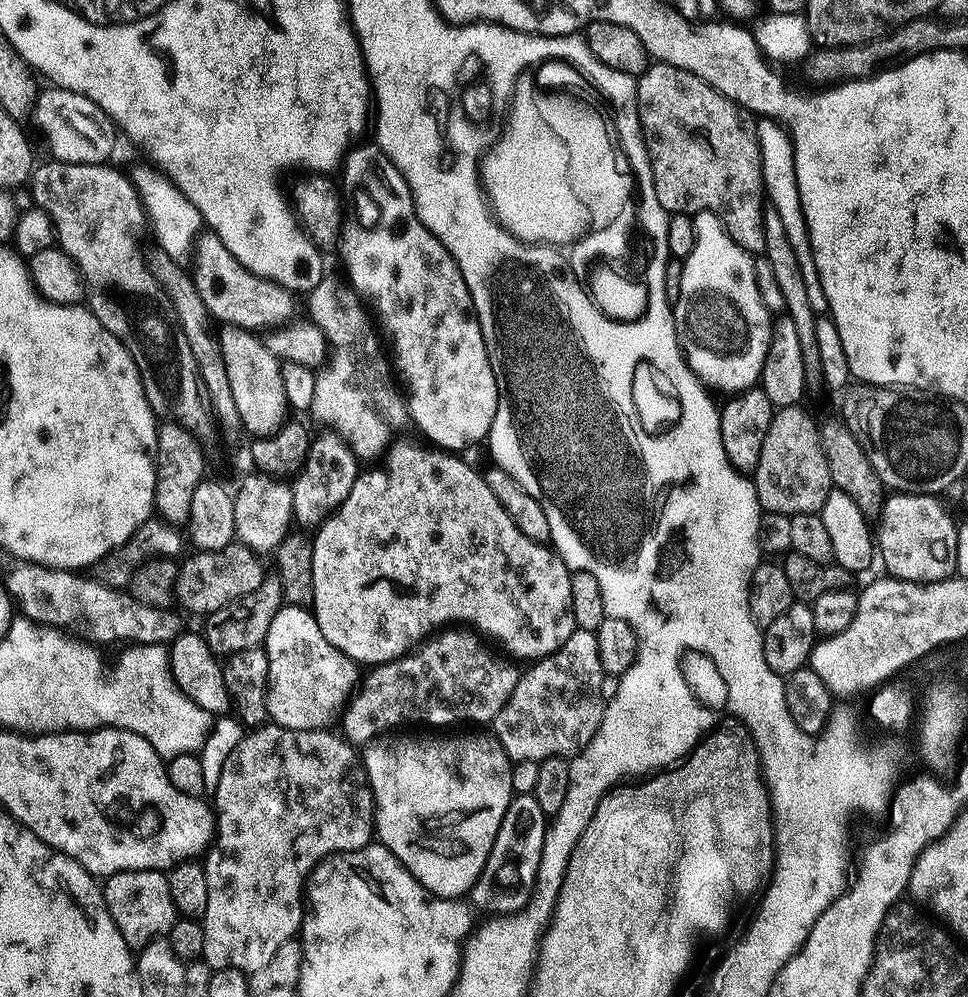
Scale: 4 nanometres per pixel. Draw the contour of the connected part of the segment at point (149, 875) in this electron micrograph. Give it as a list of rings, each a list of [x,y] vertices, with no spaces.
[[[126,870],[115,872],[103,881],[104,901],[129,948],[145,948],[151,940],[167,937],[175,926],[178,913],[170,898],[170,882],[163,871]]]

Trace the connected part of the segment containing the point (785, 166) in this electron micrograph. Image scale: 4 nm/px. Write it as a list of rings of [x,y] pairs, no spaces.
[[[767,118],[756,124],[756,137],[760,143],[760,165],[764,175],[764,190],[766,200],[777,212],[782,220],[782,227],[786,230],[786,238],[790,238],[790,246],[794,246],[794,254],[798,258],[798,266],[802,270],[802,282],[806,282],[806,295],[810,298],[810,306],[817,314],[828,312],[826,294],[822,290],[822,282],[818,278],[818,270],[814,266],[814,254],[808,241],[808,227],[802,214],[802,202],[798,194],[796,181],[796,149],[789,129],[783,124]]]

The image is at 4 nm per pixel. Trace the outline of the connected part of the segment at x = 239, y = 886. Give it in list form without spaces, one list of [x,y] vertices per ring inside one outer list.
[[[260,726],[245,735],[235,751],[234,758],[228,760],[222,767],[221,778],[218,779],[214,795],[214,801],[216,801],[216,804],[214,803],[216,817],[214,847],[202,860],[202,867],[206,874],[206,914],[202,917],[204,927],[202,959],[209,968],[213,970],[237,968],[240,974],[249,974],[265,966],[284,942],[293,939],[299,933],[304,923],[308,856],[313,856],[313,861],[319,862],[333,852],[353,852],[373,843],[374,805],[372,787],[368,784],[368,773],[364,770],[357,749],[343,735],[340,736],[335,736],[332,730],[290,730],[279,726]]]

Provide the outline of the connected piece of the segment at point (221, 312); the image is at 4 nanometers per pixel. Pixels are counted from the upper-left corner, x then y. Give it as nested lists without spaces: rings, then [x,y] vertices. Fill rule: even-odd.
[[[211,230],[201,231],[195,237],[195,250],[196,269],[191,269],[190,275],[213,321],[220,320],[221,325],[236,324],[240,328],[261,330],[271,324],[283,325],[288,322],[283,320],[291,318],[293,293],[281,284],[274,284],[263,276],[255,276],[248,268],[243,268]]]

